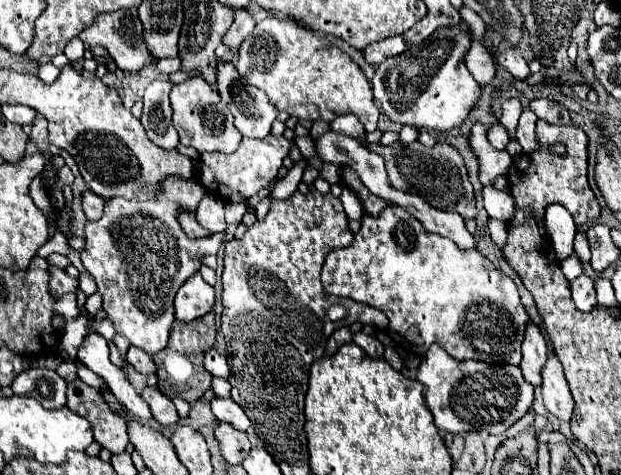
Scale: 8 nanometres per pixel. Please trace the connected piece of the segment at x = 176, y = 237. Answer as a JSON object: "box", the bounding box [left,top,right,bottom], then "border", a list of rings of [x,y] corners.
{"box":[80,176,222,356],"border":[[[168,176],[164,178],[160,190],[156,192],[156,198],[146,202],[126,200],[126,198],[108,198],[104,204],[104,214],[96,222],[84,224],[84,250],[80,252],[80,260],[84,268],[94,276],[98,292],[102,294],[102,310],[112,320],[116,332],[124,334],[128,342],[136,348],[142,348],[150,356],[166,348],[168,334],[174,322],[174,294],[176,290],[190,278],[198,268],[202,266],[202,258],[208,255],[216,255],[222,234],[203,238],[188,238],[178,226],[178,216],[182,212],[194,212],[200,198],[204,198],[206,190],[200,186],[198,178],[176,178]]]}

